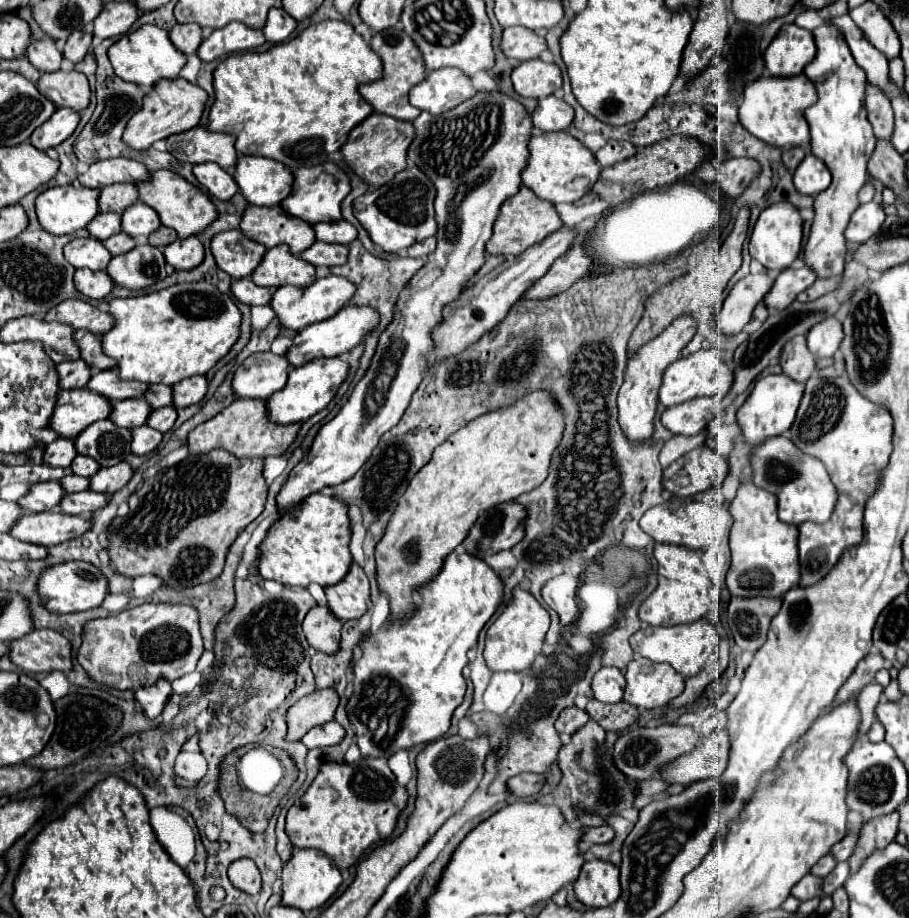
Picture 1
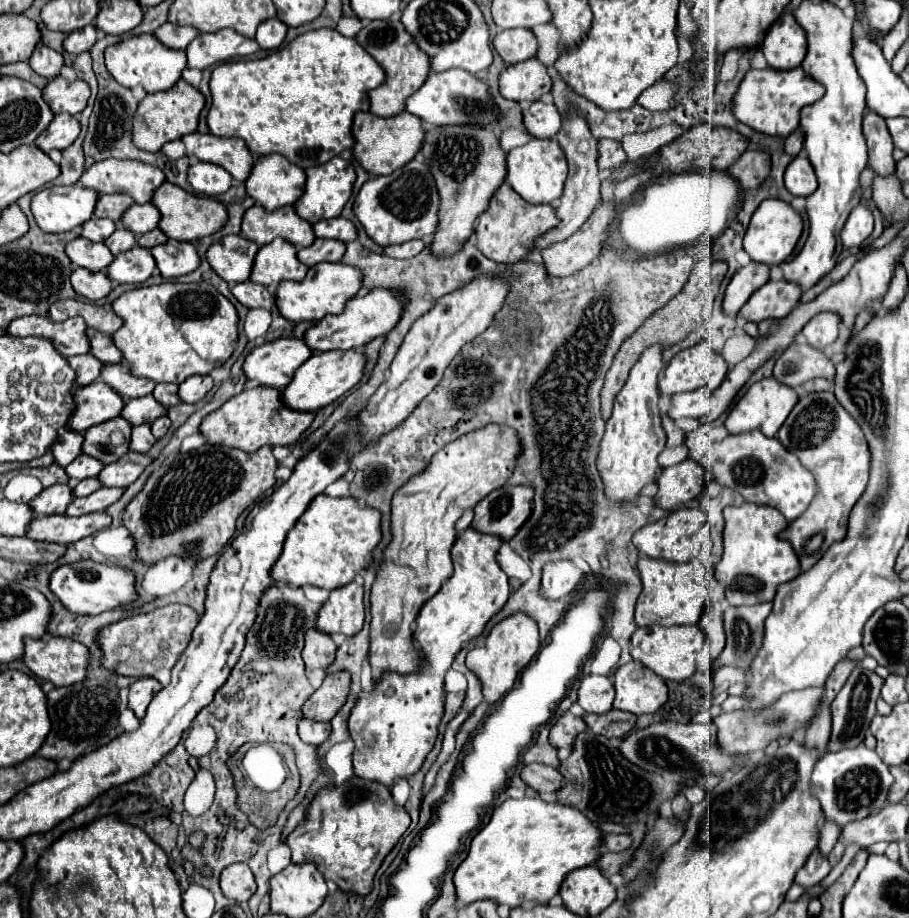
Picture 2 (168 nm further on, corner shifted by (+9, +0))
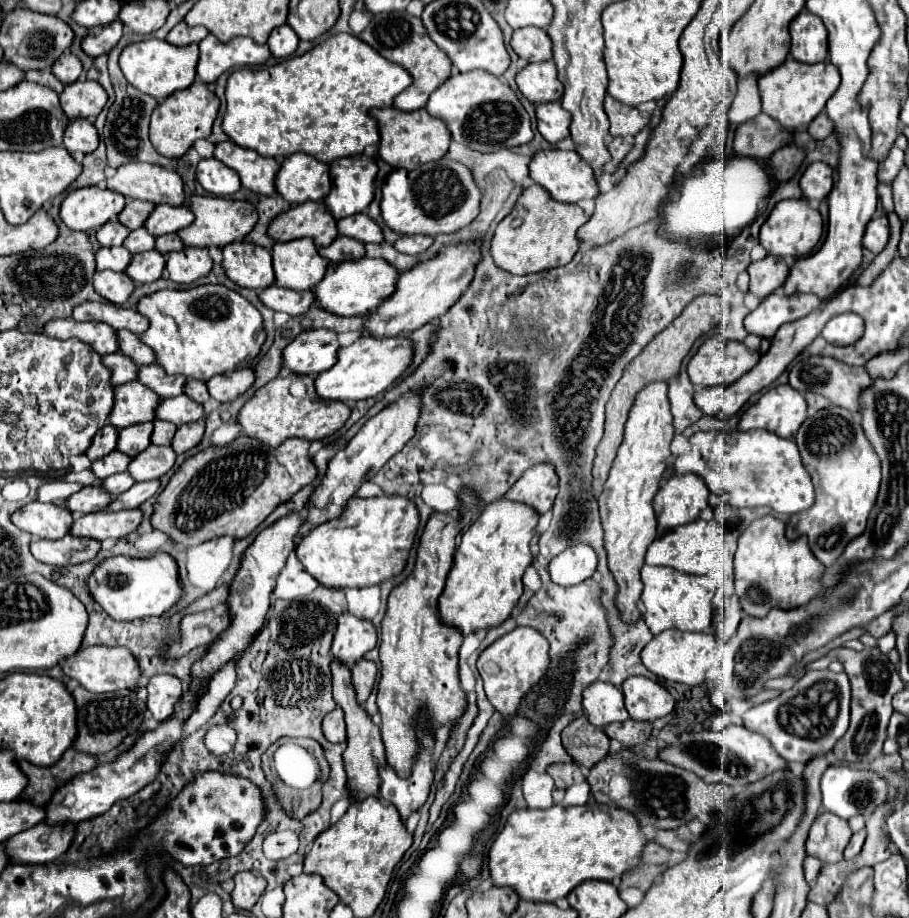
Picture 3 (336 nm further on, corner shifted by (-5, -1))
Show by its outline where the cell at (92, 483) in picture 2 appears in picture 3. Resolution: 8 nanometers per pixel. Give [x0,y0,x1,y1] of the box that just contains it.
[102,472,134,496]

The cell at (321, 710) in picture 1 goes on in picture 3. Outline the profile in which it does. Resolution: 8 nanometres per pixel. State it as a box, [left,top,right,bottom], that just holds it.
[352,660,376,704]

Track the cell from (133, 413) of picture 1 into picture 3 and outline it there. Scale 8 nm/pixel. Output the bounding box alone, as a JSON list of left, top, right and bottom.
[156,394,204,426]

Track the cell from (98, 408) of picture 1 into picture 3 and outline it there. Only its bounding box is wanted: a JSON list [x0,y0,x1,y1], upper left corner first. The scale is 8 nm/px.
[108,380,160,428]

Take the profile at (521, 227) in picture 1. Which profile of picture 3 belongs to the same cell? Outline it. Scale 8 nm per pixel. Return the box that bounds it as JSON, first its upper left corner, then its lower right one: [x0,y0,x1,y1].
[490,184,586,276]

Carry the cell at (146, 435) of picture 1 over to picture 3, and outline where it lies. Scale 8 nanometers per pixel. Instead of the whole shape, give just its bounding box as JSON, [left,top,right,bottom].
[152,420,176,446]

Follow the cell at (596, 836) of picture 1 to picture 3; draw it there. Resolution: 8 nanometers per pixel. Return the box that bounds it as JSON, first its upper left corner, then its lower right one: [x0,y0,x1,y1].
[642,842,670,864]

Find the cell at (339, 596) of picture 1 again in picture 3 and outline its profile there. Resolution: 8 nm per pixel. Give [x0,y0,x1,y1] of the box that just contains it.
[332,612,376,664]

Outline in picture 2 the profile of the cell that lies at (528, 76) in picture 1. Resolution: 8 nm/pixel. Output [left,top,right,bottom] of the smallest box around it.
[500,59,552,101]

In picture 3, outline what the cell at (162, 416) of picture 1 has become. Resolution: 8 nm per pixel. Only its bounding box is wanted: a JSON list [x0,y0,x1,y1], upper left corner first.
[172,420,204,454]

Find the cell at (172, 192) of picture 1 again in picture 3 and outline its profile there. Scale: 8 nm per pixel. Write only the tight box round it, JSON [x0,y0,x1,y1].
[156,196,258,256]

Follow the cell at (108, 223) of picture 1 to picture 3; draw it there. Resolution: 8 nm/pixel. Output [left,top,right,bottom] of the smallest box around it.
[96,218,128,246]

